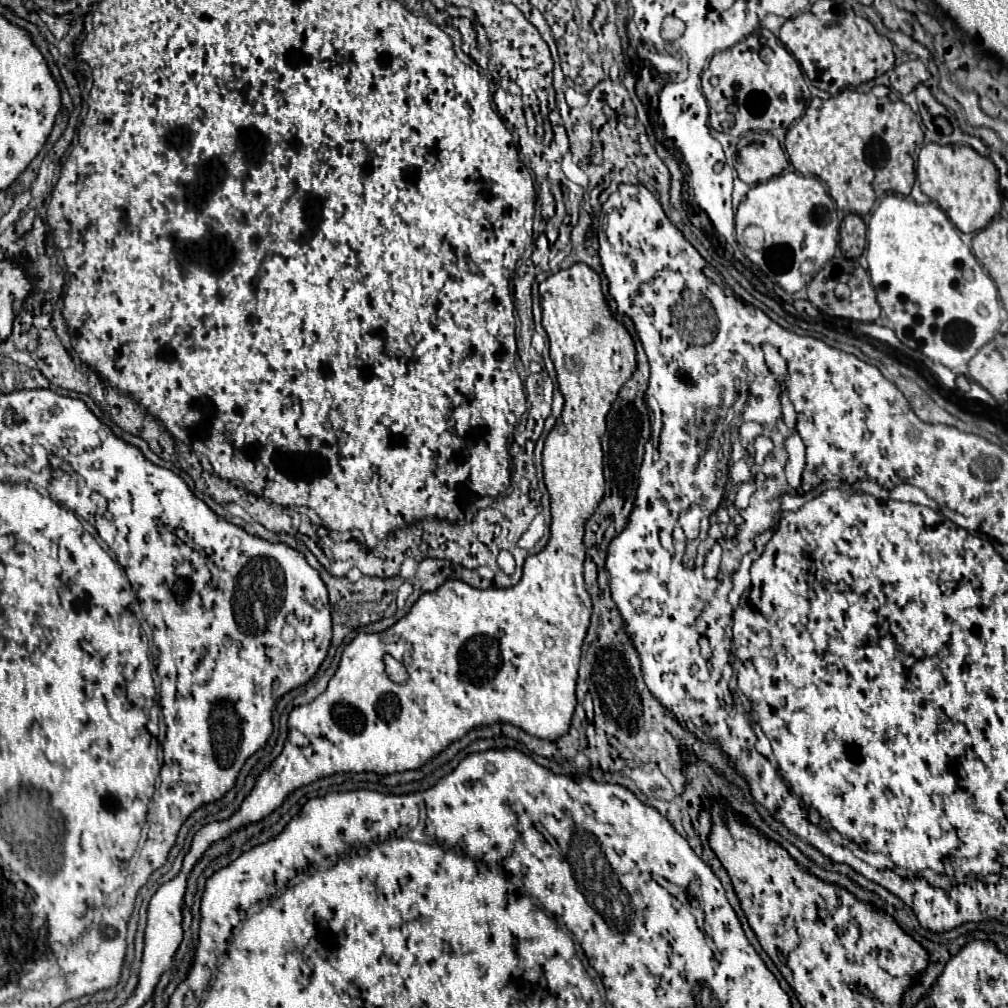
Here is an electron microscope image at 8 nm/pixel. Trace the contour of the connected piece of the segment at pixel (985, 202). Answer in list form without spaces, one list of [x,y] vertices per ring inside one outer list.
[[[928,144],[918,154],[915,172],[922,192],[930,196],[930,200],[934,200],[964,234],[974,234],[978,228],[986,228],[986,224],[1002,212],[998,170],[990,158],[980,156],[970,146]]]

